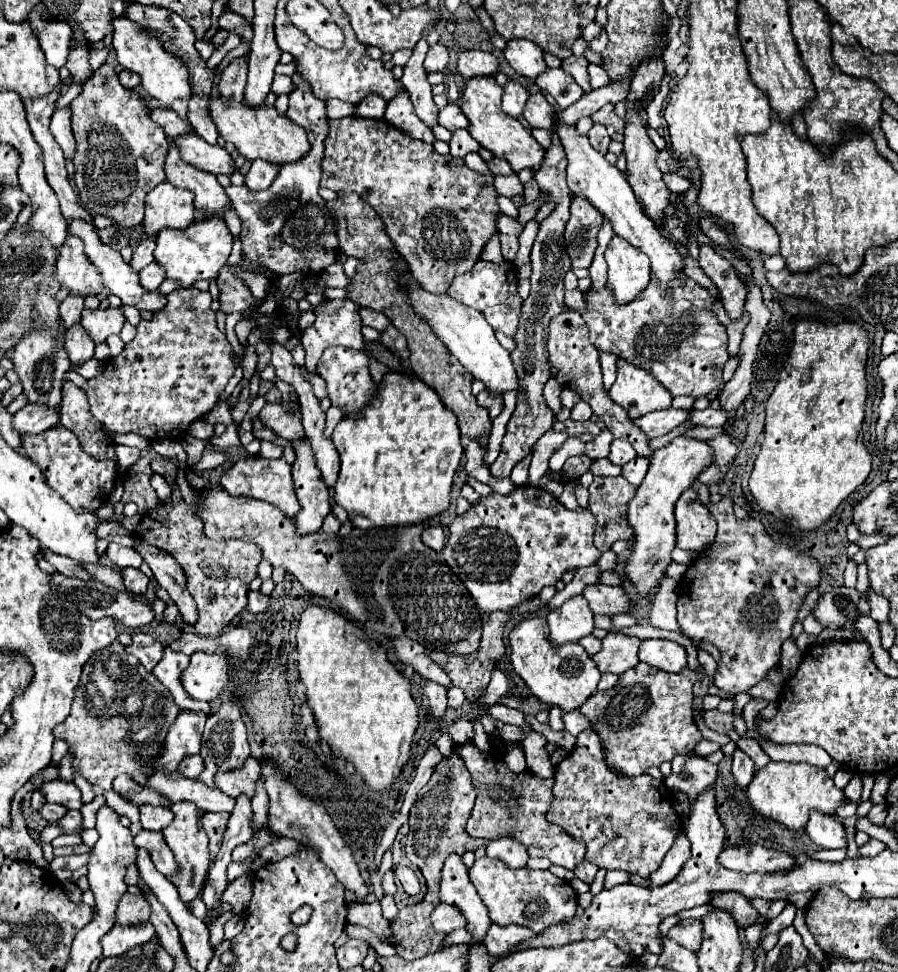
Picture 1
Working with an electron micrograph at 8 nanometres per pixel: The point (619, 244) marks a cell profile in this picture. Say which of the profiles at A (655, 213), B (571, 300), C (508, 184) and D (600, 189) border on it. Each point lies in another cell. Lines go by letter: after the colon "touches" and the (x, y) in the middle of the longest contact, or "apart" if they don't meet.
A: apart
B: apart
C: apart
D: touches (637, 248)

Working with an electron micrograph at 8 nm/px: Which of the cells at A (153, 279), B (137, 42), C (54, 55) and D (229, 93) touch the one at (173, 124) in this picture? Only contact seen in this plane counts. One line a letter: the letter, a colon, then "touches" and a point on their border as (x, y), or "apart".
A: apart
B: touches (163, 107)
C: apart
D: apart

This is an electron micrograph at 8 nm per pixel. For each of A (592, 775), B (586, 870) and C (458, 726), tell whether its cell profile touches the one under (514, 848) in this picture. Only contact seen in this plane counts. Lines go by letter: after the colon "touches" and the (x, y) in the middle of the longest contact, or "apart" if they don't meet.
A: apart
B: apart
C: apart

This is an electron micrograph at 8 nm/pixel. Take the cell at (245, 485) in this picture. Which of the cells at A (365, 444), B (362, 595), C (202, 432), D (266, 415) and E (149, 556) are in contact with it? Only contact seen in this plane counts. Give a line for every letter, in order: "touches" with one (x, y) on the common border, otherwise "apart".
A: apart
B: touches (256, 499)
C: apart
D: apart
E: apart

